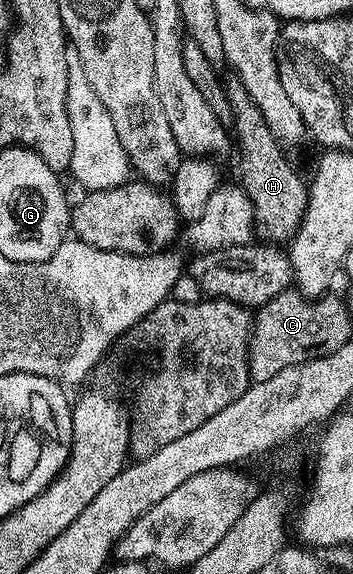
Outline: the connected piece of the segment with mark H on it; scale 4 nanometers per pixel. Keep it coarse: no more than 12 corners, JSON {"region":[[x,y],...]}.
{"region":[[238,76],[225,89],[241,185],[267,244],[290,243],[308,183]]}

